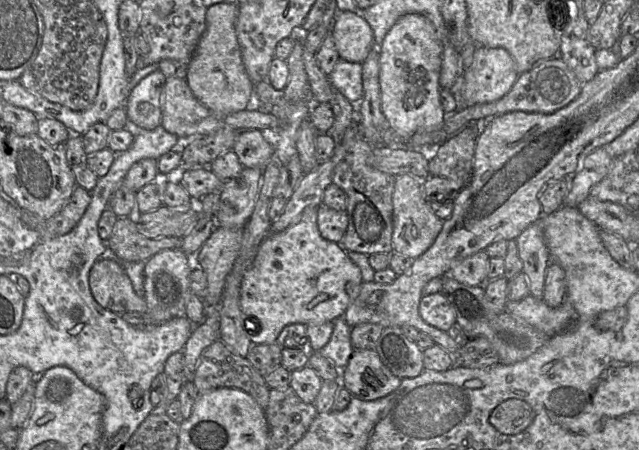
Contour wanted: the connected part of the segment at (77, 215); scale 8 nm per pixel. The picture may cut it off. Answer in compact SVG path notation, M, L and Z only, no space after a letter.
M76 186L67 204L51 218L42 218L26 209L19 208L21 220L31 229L42 234L62 236L70 232L84 215L91 202L91 193Z

